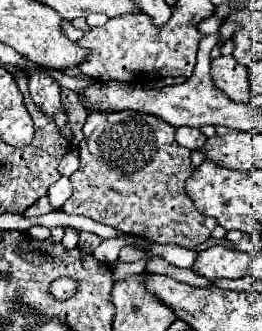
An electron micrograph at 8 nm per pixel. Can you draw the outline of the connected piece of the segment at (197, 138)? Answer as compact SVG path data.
M178 128L176 130L176 142L188 150L196 150L206 142L206 136L198 128Z

